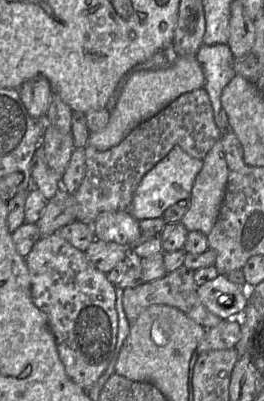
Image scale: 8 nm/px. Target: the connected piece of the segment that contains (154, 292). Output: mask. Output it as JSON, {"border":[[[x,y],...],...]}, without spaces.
{"border":[[[181,265],[162,278],[143,283],[135,288],[124,289],[122,303],[129,324],[132,325],[146,308],[154,304],[165,304],[175,307],[205,329],[210,329],[220,324],[222,319],[211,313],[198,297],[197,289],[199,286],[195,283],[194,272]]]}

